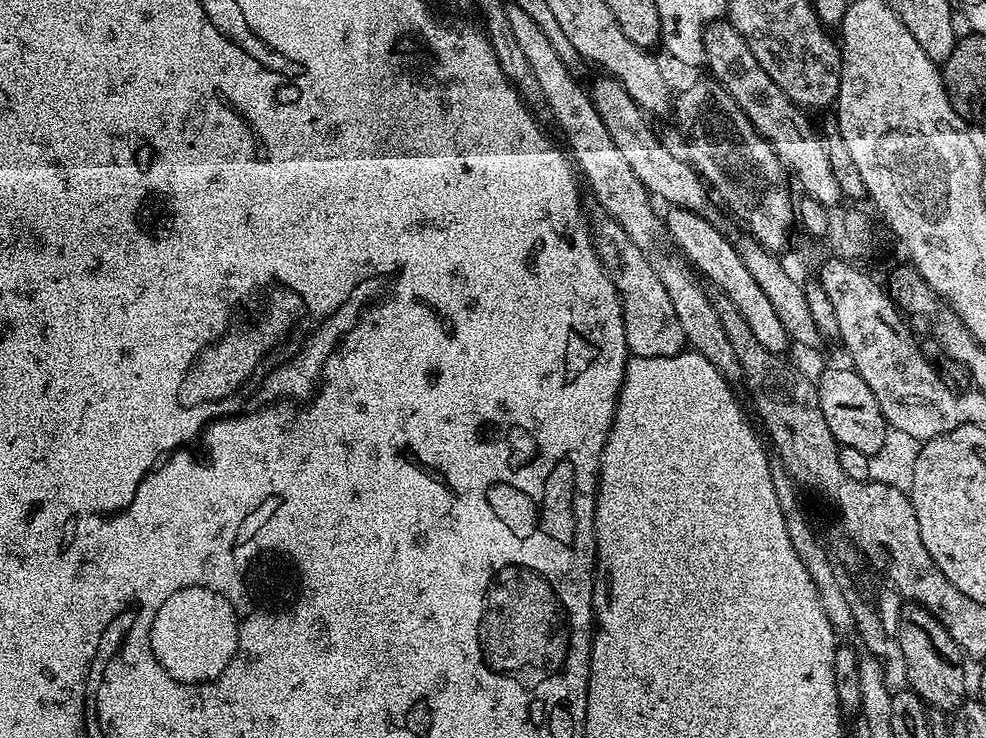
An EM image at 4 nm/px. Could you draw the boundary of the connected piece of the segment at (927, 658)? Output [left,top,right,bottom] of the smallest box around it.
[894,603,965,713]

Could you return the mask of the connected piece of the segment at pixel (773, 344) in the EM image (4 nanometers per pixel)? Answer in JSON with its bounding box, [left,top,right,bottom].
[663,207,790,354]

